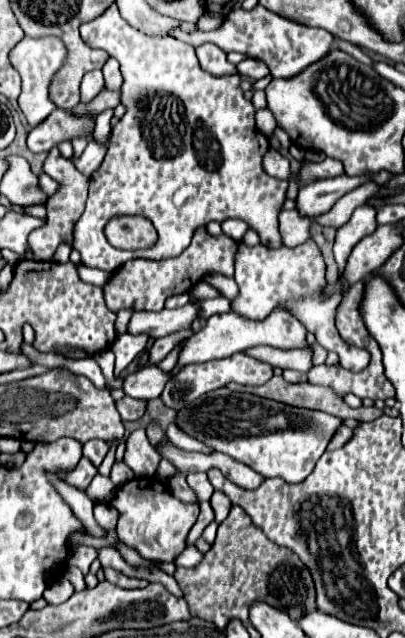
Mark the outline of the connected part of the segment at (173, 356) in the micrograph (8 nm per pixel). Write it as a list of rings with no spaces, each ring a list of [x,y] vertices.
[[[182,341],[181,343],[179,343],[179,344],[175,347],[175,349],[173,349],[173,350],[169,353],[169,355],[167,356],[166,363],[160,363],[160,364],[158,364],[158,367],[159,367],[161,370],[164,370],[164,372],[170,372],[170,370],[172,370],[172,368],[174,368],[174,366],[175,366],[176,363],[177,363],[179,353],[180,353],[181,349],[182,349],[183,346],[184,346],[184,343],[185,343],[185,341]]]

